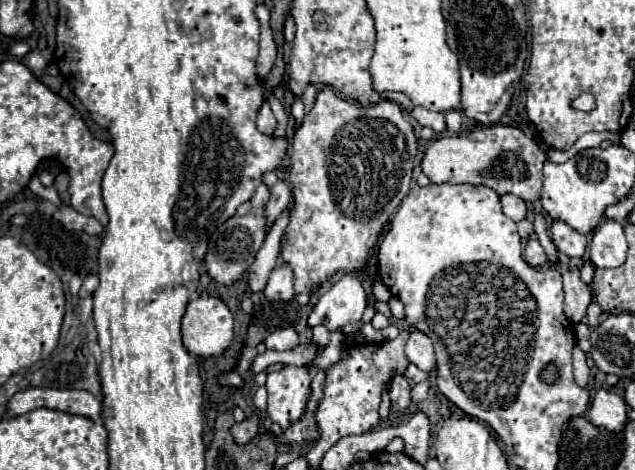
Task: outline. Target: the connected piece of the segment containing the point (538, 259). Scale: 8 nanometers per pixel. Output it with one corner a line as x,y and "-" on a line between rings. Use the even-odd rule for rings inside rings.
530,238
530,240
528,240
526,250
524,250
524,258
526,258
526,262
528,262
530,266
542,266
542,264
548,262
546,252
544,252
544,248
540,246
540,242
538,242
536,238

